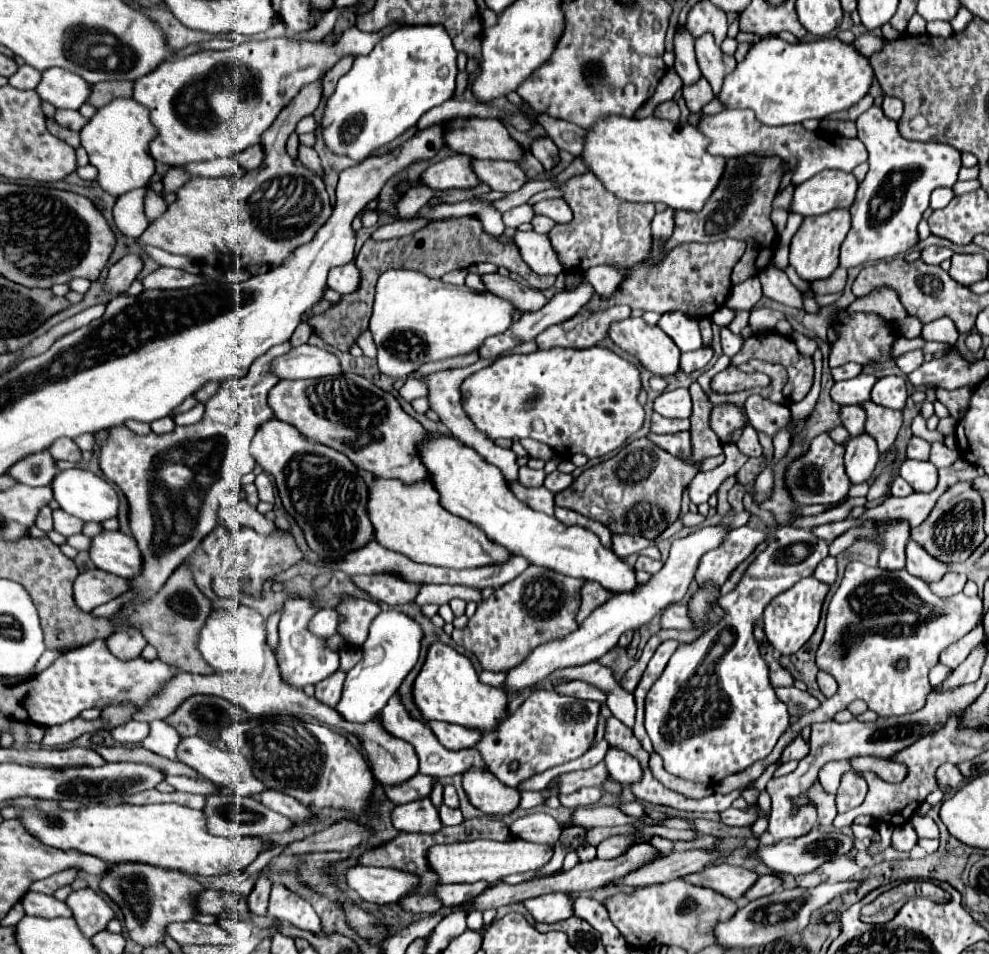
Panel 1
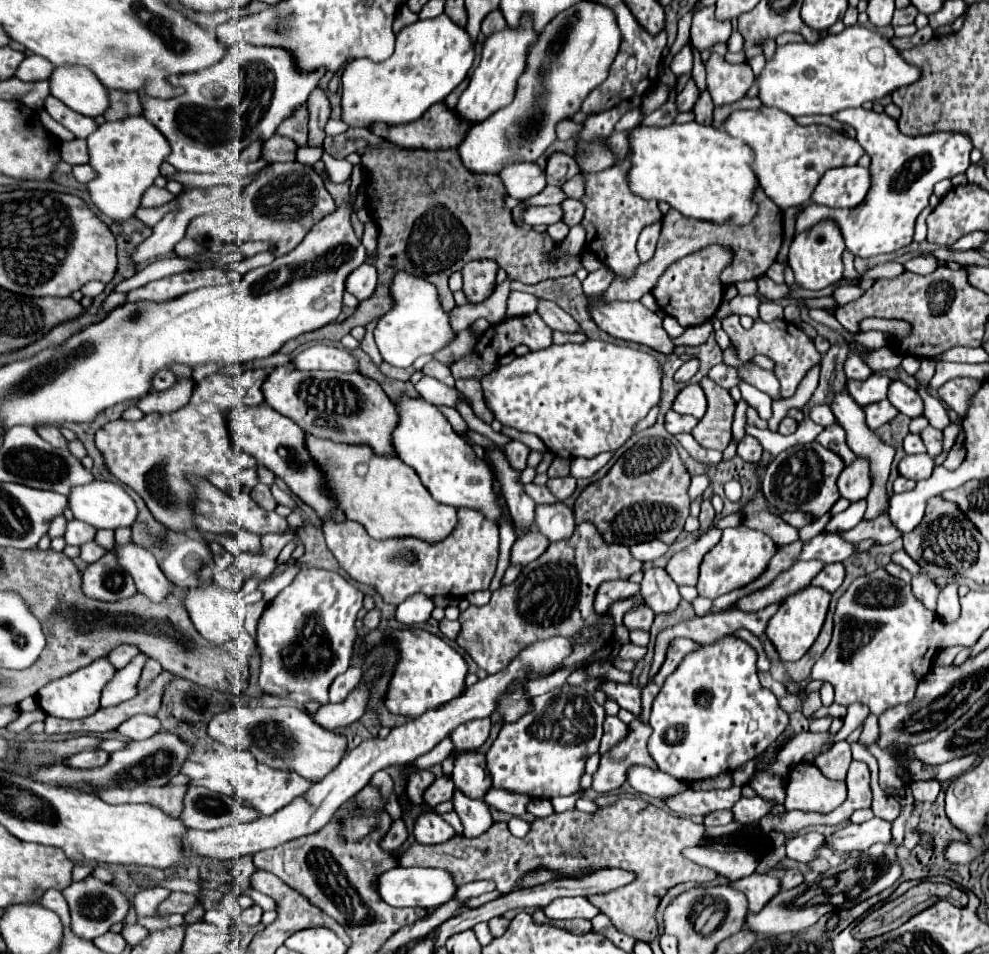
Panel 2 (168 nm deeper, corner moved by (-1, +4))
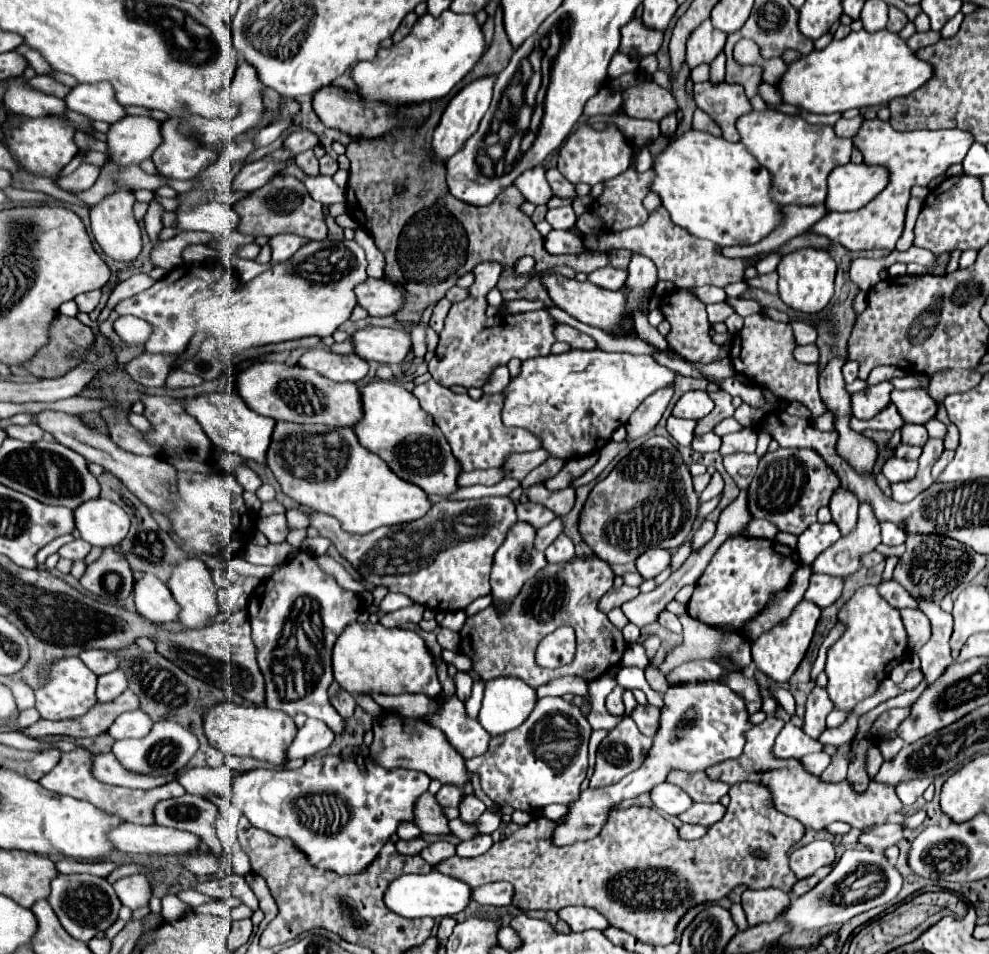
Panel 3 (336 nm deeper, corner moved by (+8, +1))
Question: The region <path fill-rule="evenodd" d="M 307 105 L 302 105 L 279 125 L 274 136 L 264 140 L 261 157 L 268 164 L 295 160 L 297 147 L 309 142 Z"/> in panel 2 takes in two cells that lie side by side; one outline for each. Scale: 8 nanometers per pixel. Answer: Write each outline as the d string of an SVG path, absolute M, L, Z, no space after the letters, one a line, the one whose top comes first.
M302 105L290 114L285 121L279 125L277 132L282 137L290 138L296 142L296 146L306 147L309 142L309 117L307 113L307 105Z
M276 132L274 136L264 140L261 146L261 157L268 164L290 162L295 160L296 150L296 142Z

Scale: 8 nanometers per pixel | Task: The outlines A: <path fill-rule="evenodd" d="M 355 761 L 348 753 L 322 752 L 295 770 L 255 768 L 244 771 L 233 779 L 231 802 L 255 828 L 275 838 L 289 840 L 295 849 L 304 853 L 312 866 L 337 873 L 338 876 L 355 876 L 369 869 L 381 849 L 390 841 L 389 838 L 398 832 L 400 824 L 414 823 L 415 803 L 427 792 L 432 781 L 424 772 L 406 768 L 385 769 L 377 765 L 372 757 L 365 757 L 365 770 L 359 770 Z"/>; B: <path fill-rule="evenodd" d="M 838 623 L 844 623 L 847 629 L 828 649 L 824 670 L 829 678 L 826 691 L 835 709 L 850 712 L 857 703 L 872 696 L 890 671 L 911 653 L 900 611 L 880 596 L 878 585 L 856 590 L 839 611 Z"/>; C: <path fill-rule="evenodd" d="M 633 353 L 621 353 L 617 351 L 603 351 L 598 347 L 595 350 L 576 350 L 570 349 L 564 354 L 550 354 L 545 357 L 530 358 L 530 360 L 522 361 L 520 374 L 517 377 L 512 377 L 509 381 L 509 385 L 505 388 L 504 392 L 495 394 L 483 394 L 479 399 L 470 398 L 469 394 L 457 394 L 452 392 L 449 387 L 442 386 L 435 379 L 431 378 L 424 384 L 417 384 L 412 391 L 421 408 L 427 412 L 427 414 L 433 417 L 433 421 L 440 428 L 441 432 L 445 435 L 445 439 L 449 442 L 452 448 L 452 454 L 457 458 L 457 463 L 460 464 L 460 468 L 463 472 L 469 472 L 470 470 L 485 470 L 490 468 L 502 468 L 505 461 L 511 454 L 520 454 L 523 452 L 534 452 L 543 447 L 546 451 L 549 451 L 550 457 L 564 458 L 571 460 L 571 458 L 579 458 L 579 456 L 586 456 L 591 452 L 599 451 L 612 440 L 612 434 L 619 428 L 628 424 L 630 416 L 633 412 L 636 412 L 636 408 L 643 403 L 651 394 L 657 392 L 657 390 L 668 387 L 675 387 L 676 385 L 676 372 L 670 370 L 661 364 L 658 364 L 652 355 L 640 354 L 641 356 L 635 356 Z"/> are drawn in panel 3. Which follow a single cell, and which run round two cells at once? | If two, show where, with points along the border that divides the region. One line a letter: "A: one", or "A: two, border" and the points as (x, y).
A: one
B: one
C: two, border (504, 392), (501, 420), (508, 426), (528, 429), (540, 440), (542, 446)

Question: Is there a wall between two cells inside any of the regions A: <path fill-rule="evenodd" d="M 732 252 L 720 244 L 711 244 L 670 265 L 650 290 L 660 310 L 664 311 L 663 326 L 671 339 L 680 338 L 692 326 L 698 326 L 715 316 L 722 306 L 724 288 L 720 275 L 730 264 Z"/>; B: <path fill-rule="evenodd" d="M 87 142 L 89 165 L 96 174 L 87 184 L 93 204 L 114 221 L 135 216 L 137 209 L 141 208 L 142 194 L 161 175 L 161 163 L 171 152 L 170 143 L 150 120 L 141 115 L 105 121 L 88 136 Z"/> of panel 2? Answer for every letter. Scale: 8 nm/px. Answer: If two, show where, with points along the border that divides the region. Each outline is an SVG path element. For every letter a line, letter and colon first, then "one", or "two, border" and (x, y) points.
A: two, border (665, 315), (671, 315), (687, 329)
B: one

